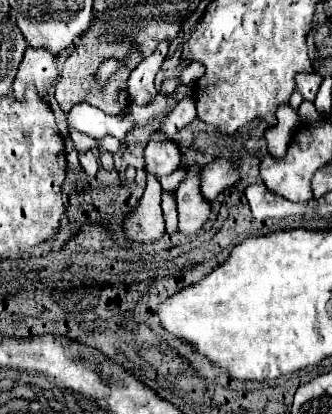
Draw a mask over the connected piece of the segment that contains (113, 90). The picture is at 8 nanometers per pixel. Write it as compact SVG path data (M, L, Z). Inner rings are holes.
M64 62L64 68L62 68L62 74L54 86L54 92L56 92L56 102L58 106L66 112L68 108L72 108L74 104L80 104L80 102L88 102L96 108L100 108L102 112L106 114L120 114L124 112L126 104L128 104L128 92L126 92L126 80L128 80L128 74L130 70L118 70L118 74L114 74L104 86L98 86L94 82L94 72L96 68L100 66L100 62Z

